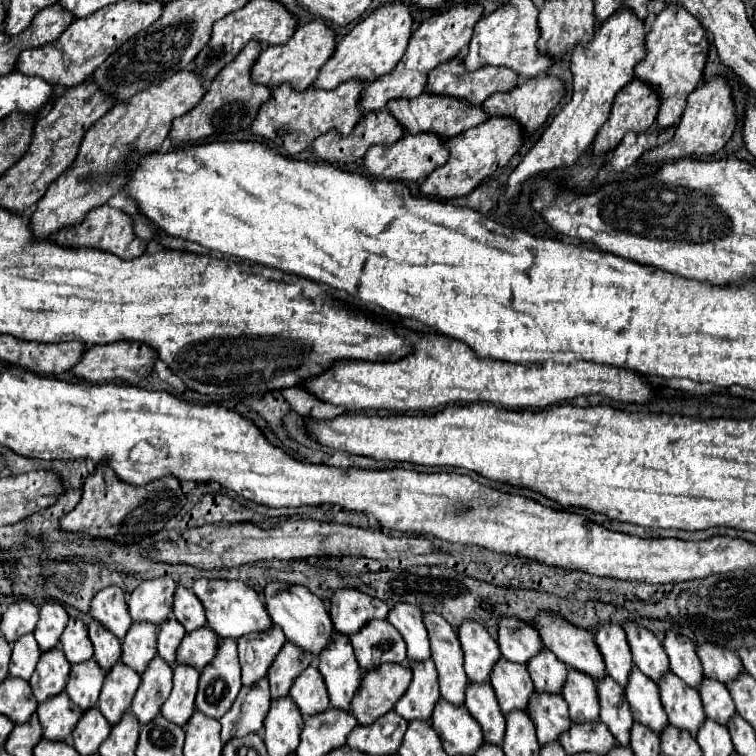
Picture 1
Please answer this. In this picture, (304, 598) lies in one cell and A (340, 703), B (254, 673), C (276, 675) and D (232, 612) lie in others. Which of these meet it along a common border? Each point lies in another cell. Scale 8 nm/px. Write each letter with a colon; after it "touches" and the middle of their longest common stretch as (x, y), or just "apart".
A: touches (328, 645)
B: touches (281, 631)
C: touches (301, 648)
D: touches (267, 609)

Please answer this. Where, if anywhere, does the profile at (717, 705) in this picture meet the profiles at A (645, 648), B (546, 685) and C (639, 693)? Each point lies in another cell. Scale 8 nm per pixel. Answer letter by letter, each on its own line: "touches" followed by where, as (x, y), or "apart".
A: apart
B: apart
C: apart

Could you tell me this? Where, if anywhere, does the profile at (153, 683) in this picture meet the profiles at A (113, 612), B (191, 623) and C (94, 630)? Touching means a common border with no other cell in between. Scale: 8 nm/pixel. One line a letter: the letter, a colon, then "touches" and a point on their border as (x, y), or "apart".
A: apart
B: apart
C: apart

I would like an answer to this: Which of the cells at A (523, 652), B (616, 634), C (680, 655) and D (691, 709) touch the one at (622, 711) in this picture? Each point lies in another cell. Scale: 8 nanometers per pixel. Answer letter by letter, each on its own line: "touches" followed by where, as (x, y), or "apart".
A: apart
B: touches (616, 681)
C: apart
D: apart

